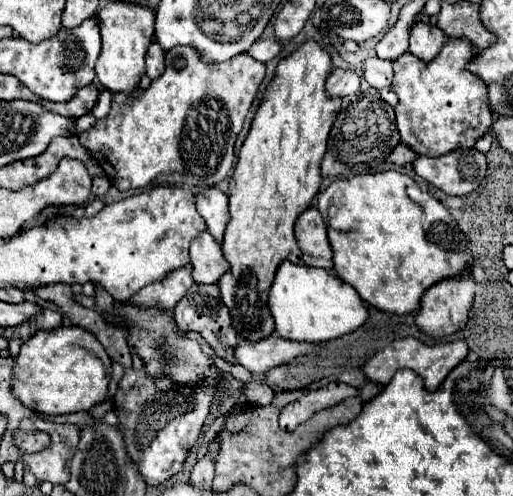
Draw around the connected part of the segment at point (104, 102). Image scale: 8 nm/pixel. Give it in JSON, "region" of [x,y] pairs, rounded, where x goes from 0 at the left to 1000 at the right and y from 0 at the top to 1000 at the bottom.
{"region":[[[197,183],[193,188],[193,200],[189,200],[189,212],[185,220],[177,224],[185,232],[185,240],[201,240],[205,232],[212,232],[212,220],[216,220],[216,188],[212,183]]]}

